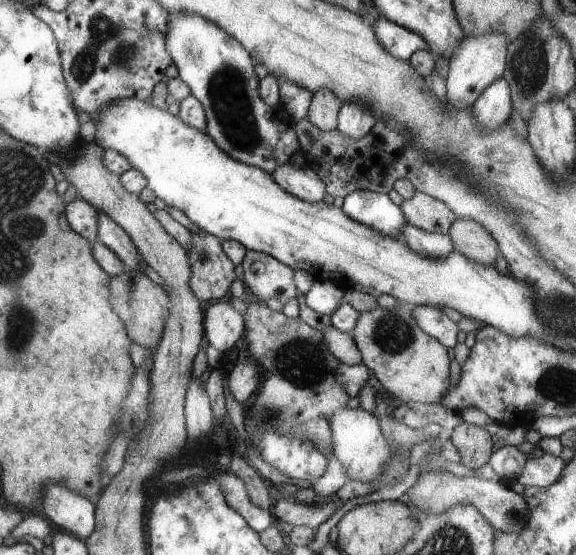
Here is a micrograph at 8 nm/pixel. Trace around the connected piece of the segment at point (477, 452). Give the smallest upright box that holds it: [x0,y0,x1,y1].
[450,421,493,470]

